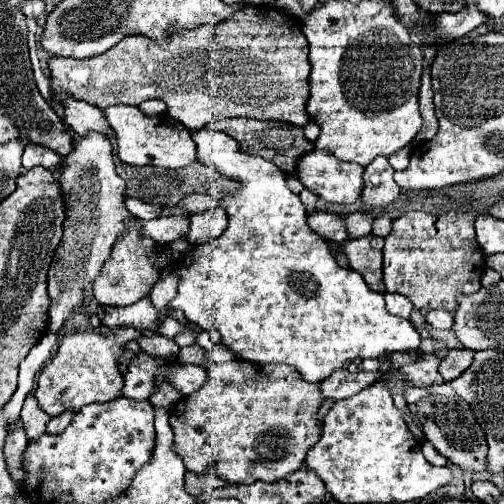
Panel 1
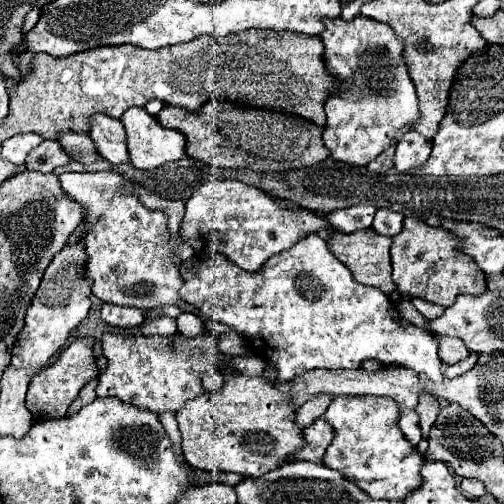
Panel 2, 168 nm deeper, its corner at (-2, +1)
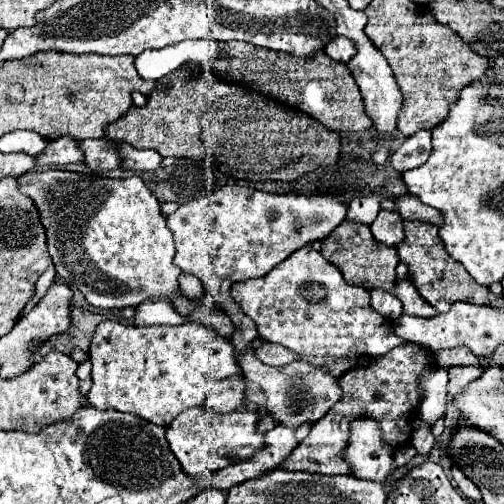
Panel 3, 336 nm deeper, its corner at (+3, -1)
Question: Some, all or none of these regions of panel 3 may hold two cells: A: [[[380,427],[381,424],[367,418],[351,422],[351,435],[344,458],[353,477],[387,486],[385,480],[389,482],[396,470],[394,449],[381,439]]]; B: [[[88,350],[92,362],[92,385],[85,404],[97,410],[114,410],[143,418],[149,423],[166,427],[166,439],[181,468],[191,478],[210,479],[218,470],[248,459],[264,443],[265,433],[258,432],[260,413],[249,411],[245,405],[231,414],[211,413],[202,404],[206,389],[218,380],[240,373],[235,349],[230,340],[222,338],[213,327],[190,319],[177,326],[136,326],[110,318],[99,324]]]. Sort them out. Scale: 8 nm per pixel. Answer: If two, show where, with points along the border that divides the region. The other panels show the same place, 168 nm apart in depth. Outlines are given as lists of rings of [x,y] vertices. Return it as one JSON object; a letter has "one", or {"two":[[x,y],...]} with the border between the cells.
{"A":"one","B":{"two":[[201,406],[198,405],[183,410],[167,427]]}}

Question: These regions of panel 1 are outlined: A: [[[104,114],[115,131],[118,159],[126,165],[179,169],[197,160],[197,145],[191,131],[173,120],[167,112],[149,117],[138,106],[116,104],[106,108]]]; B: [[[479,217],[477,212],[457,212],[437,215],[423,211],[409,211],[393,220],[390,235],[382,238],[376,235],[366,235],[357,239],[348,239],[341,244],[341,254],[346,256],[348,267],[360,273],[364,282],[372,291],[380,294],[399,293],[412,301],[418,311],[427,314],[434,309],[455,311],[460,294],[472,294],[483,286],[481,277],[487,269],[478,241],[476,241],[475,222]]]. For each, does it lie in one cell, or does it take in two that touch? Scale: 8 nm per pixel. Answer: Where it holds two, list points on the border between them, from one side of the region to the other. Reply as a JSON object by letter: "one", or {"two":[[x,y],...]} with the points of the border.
{"A":"one","B":{"two":[[385,238],[382,246],[382,279],[386,291]]}}

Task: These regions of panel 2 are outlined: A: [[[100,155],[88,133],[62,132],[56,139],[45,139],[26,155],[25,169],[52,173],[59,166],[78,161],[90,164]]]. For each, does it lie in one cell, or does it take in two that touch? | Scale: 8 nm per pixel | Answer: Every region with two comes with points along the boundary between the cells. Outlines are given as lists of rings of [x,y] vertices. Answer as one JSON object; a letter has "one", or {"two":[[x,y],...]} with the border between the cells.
{"A":{"two":[[55,140],[62,149],[71,159]]}}

